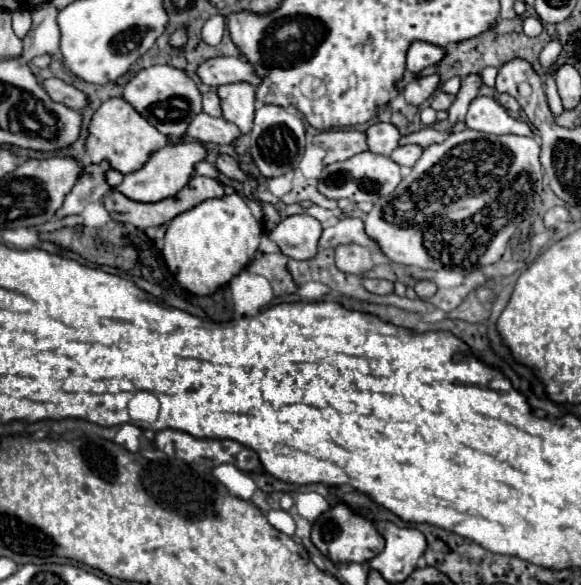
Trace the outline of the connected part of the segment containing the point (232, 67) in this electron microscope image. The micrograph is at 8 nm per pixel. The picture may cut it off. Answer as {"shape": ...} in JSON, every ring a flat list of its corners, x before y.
{"shape":[[240,57,206,59,204,63,198,65,196,75,200,77,200,81,204,85,210,85,210,87,226,85,232,81,248,81,248,83,256,85,256,81,260,81,256,77,256,73,252,73,252,67,248,65,248,61,244,61]]}

